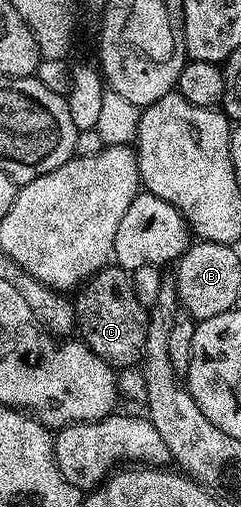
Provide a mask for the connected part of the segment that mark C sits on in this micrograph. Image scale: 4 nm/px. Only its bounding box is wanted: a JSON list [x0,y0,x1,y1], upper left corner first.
[74,264,148,370]

